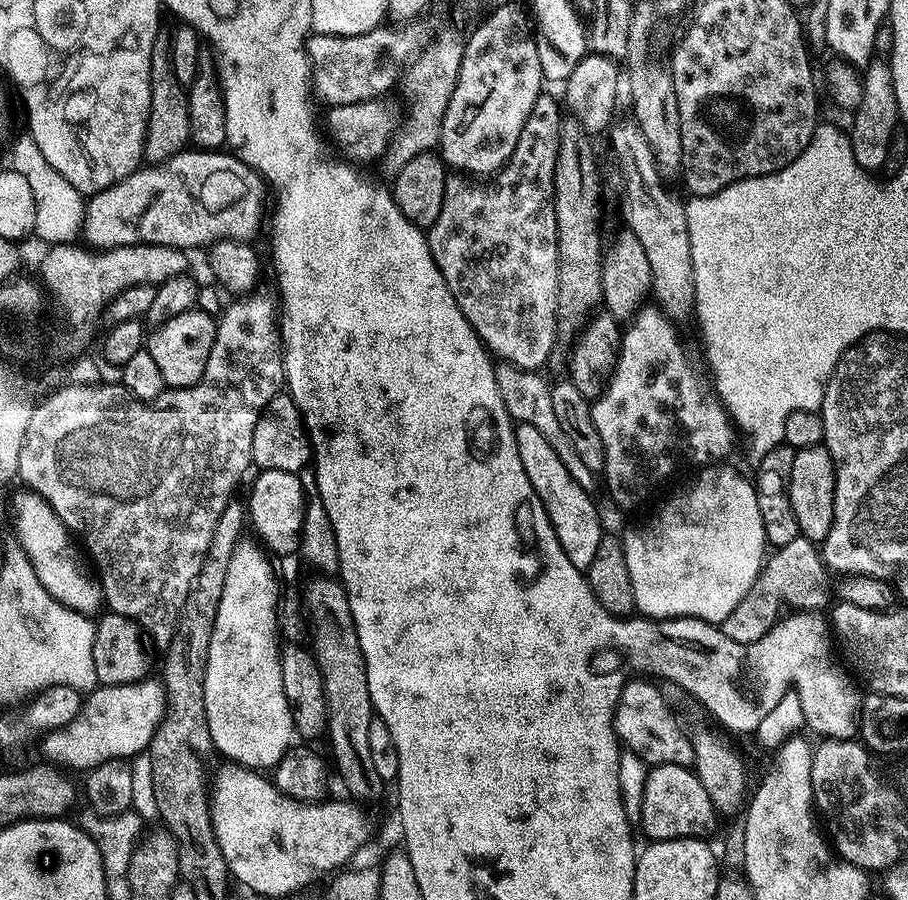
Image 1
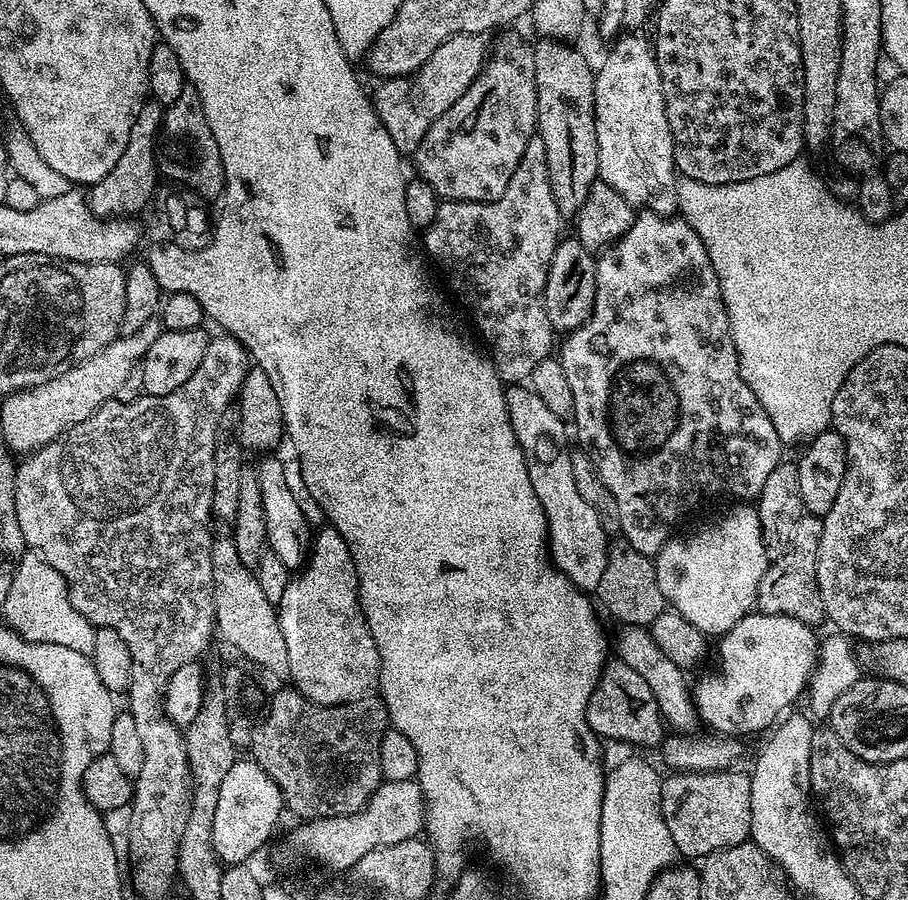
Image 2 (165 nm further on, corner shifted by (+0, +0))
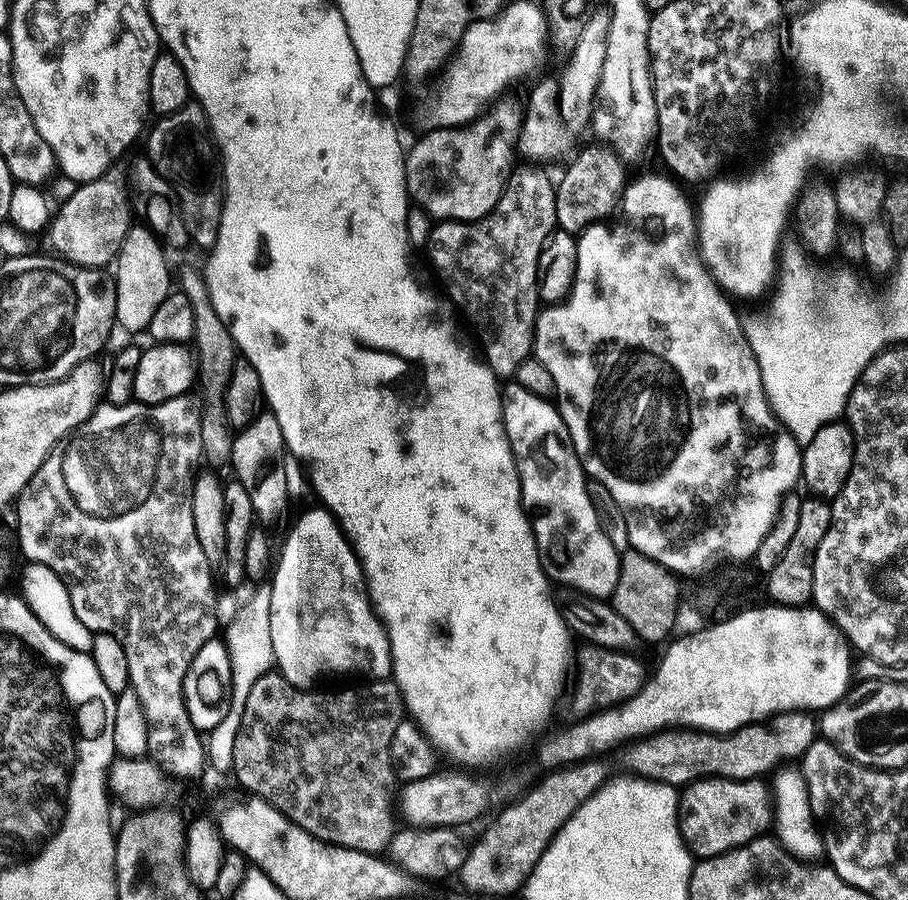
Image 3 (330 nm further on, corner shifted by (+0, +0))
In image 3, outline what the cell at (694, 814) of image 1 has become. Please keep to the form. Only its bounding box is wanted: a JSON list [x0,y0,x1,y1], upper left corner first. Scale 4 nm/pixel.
[679,779,774,857]

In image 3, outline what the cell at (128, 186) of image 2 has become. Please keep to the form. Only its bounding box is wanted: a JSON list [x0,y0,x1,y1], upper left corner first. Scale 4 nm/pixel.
[46,178,134,269]

